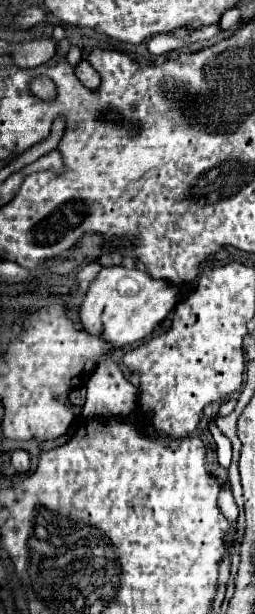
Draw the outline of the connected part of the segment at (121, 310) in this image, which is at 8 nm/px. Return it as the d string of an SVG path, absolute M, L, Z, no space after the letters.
M125 265L103 267L91 281L85 301L79 309L83 327L93 335L103 335L113 347L133 345L153 333L153 329L175 307L179 287L171 281L153 279L145 269L129 269Z

